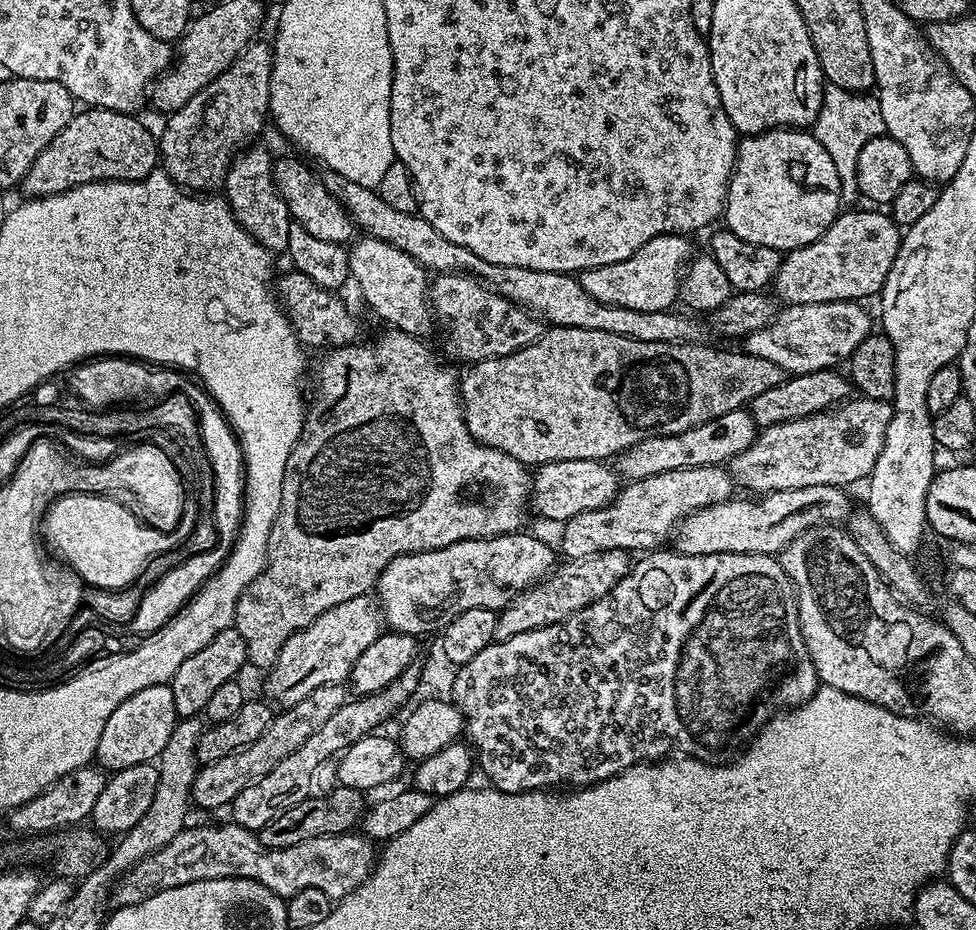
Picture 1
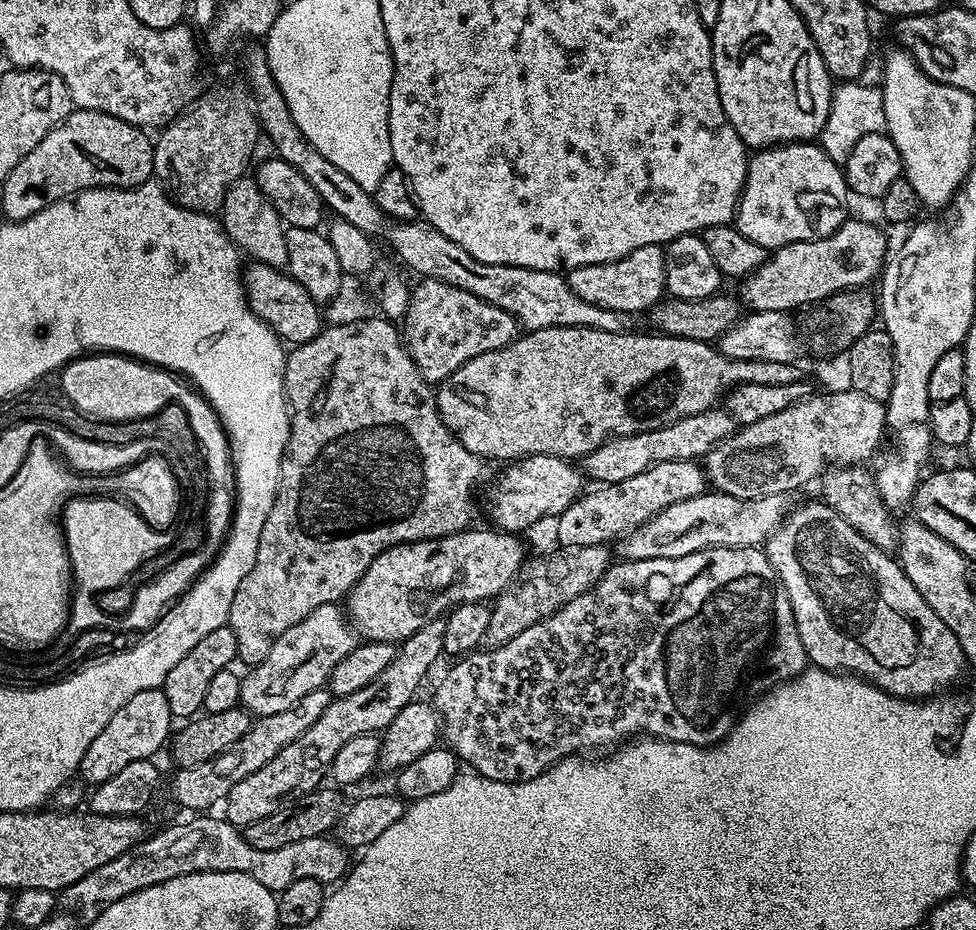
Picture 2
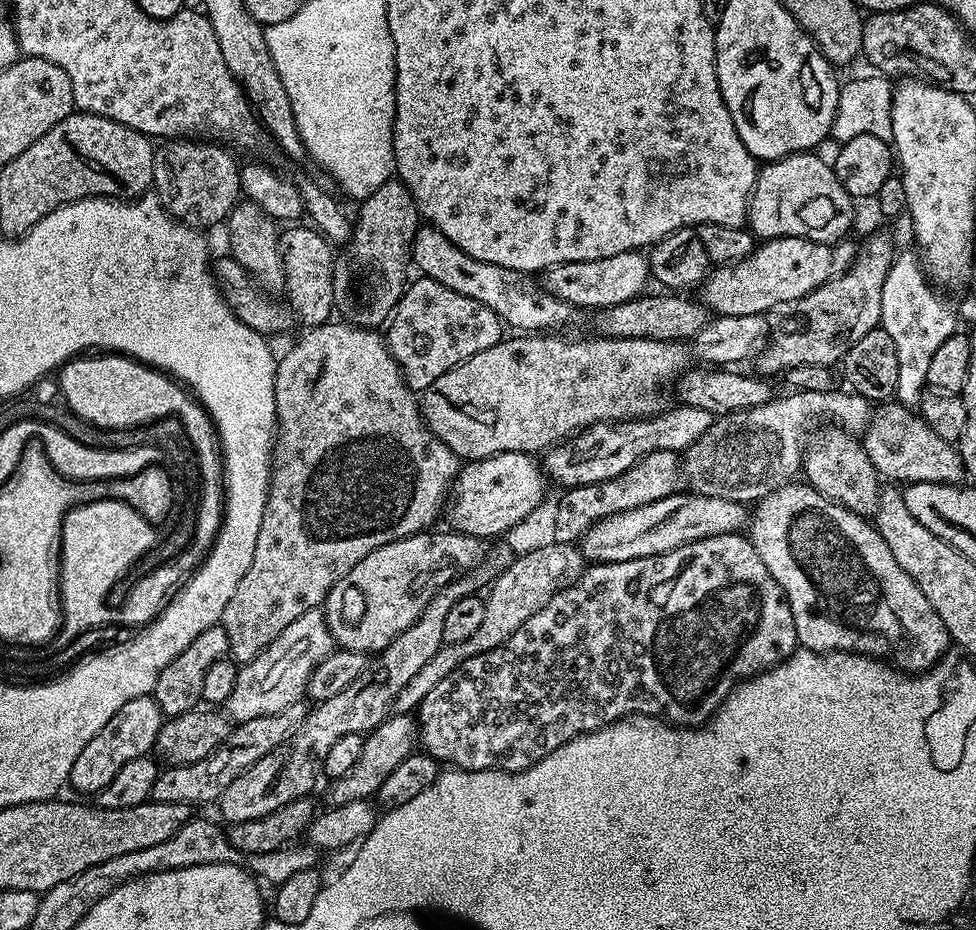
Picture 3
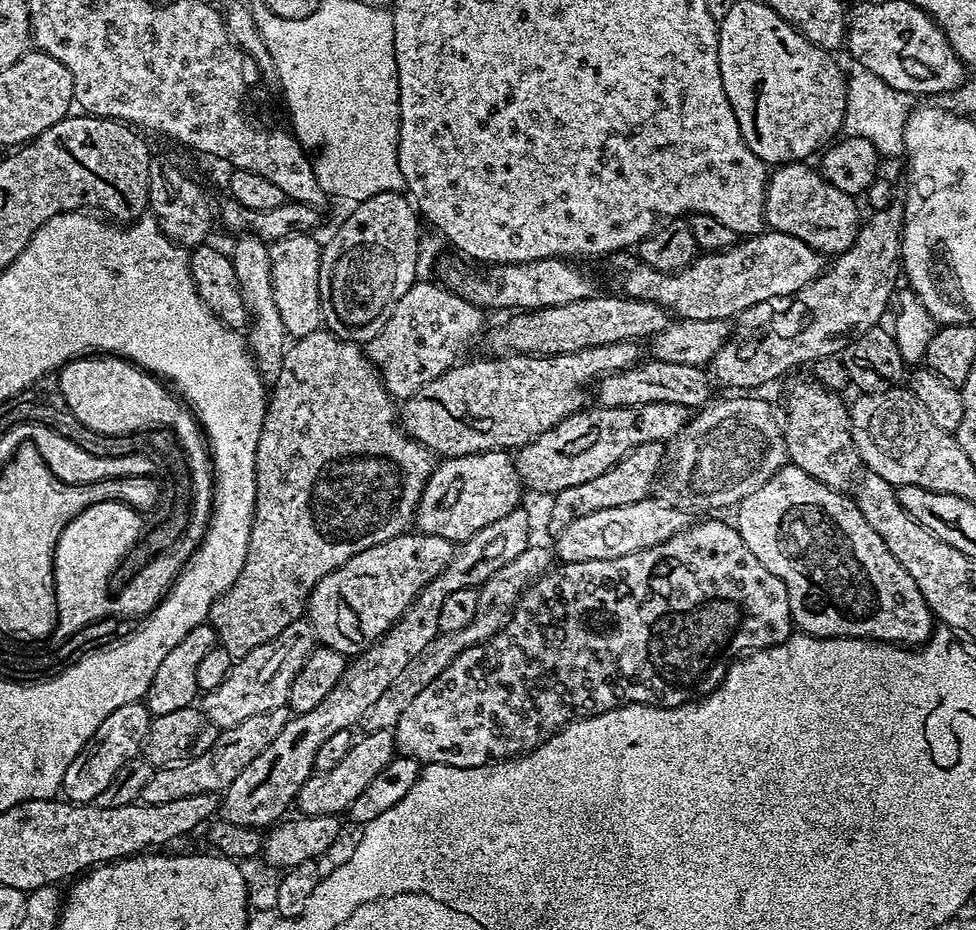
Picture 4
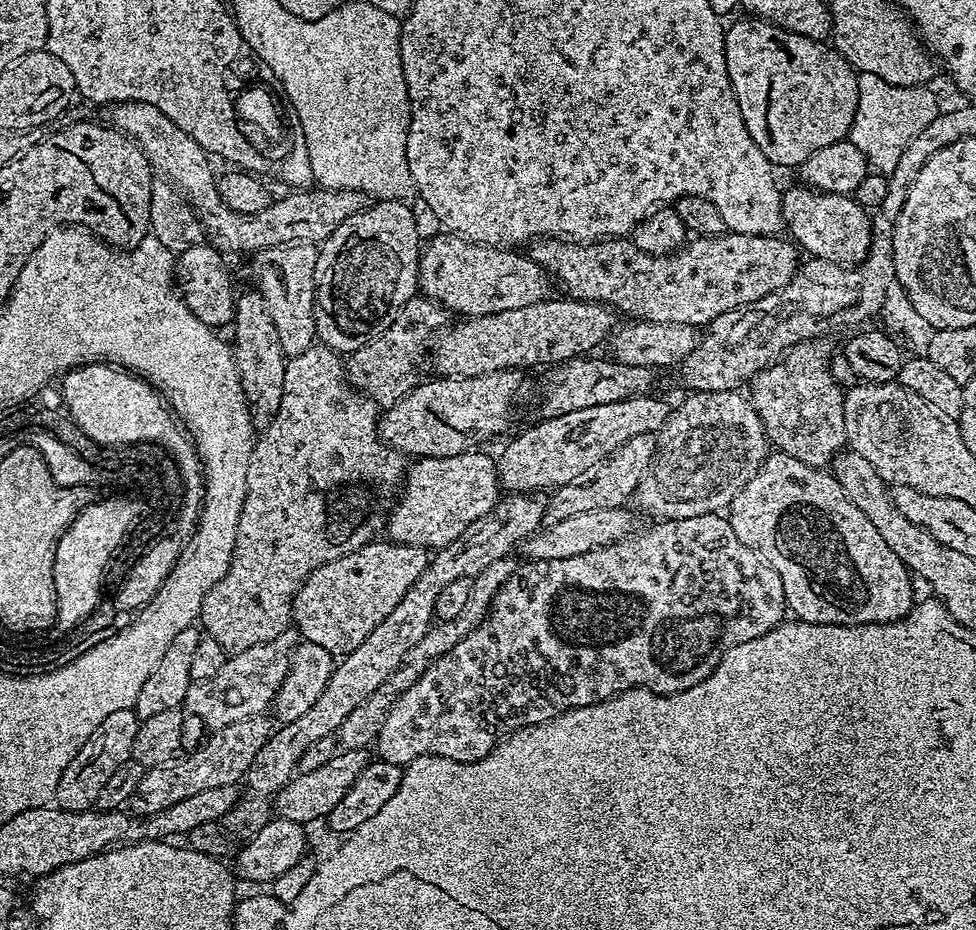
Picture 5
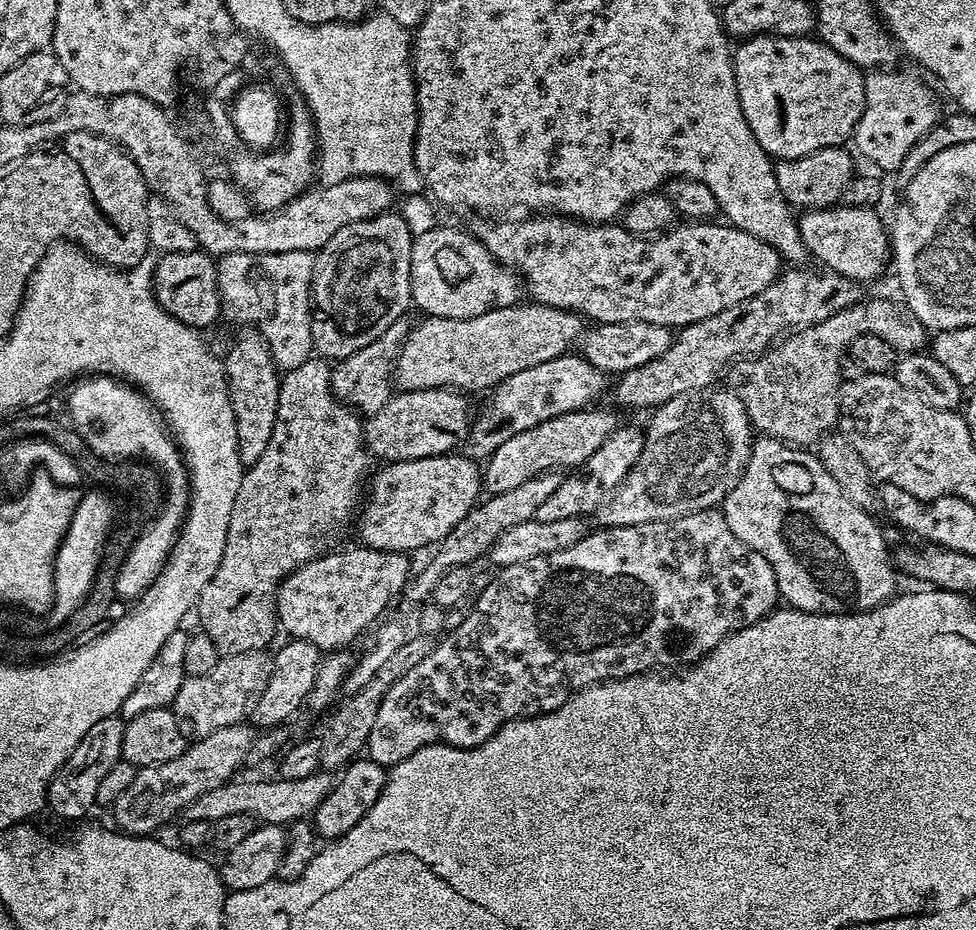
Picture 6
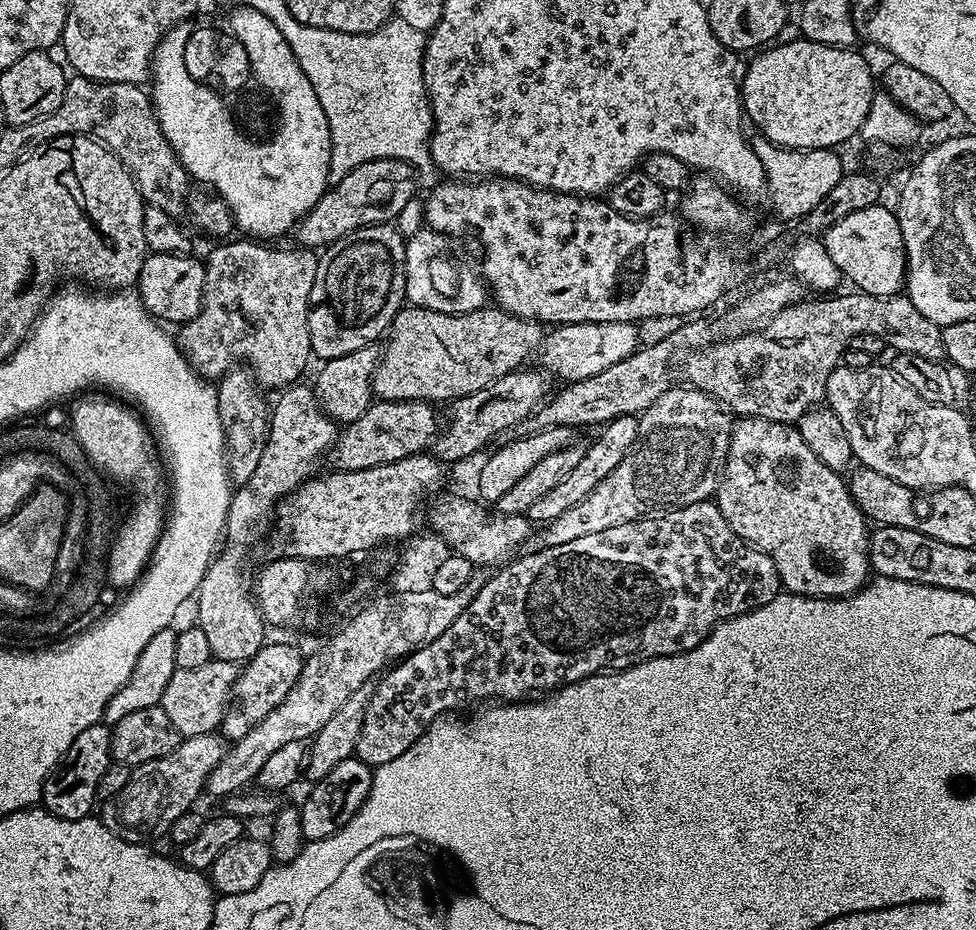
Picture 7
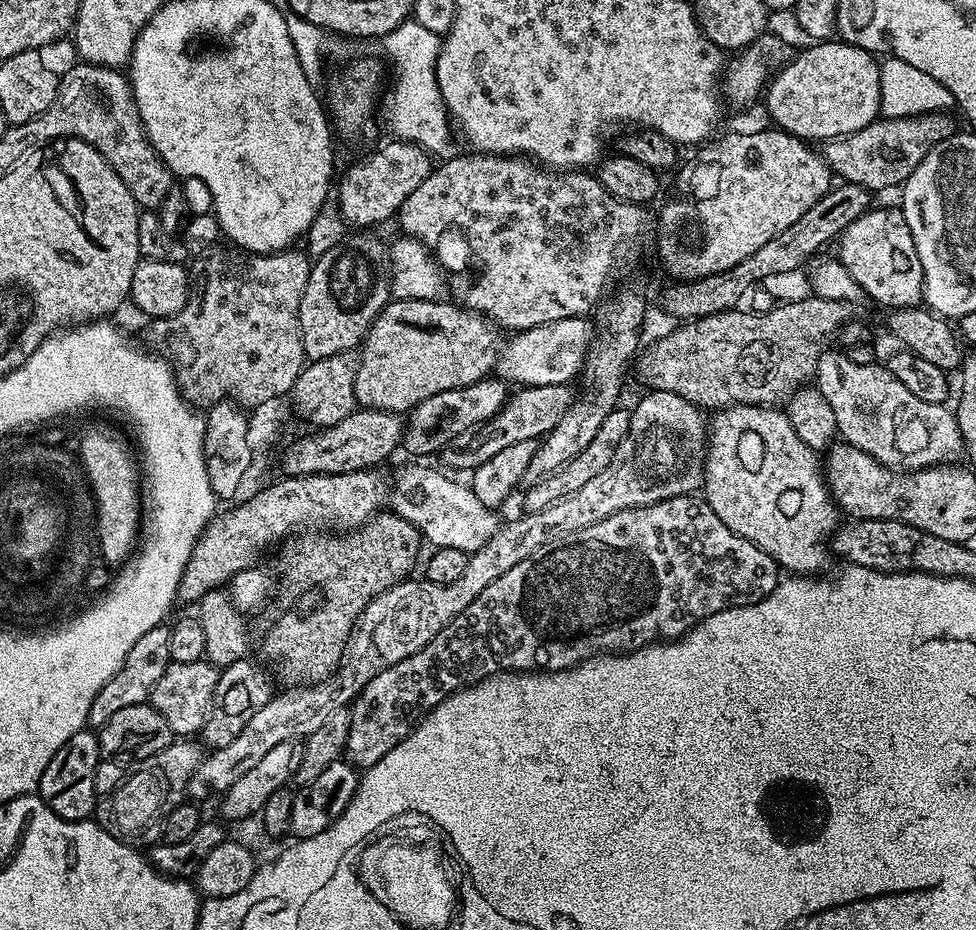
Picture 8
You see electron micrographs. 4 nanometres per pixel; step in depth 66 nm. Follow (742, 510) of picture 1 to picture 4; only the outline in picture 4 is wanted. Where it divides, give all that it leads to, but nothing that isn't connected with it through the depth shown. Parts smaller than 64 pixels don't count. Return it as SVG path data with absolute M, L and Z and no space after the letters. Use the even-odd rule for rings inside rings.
M663 498L630 502L630 506L610 506L610 510L594 510L594 514L576 518L570 522L570 526L566 526L566 530L555 533L554 556L565 564L622 558L626 554L634 554L674 538L674 534L688 527L688 516L685 509L676 508Z

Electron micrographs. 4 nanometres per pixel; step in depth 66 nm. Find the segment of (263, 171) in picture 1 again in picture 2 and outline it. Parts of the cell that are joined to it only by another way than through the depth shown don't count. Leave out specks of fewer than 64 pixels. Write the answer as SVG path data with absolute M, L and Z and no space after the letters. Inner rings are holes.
M241 178L235 180L226 192L224 206L218 213L218 219L224 226L224 232L240 249L245 257L255 263L265 264L271 268L283 269L288 263L286 250L286 225L284 220L274 210L274 206L258 190L255 179Z

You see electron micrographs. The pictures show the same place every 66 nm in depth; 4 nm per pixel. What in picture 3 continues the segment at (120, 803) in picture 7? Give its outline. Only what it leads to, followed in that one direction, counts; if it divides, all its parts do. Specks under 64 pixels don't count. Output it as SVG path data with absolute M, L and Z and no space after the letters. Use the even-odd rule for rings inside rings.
M299 702L286 707L280 713L270 714L266 717L253 718L242 721L233 727L226 738L226 742L215 748L210 755L193 764L177 764L168 766L159 773L153 784L151 799L155 802L170 802L171 804L208 804L219 801L220 796L258 758L266 758L270 750L274 750L282 742L286 742L294 734L294 730L308 716L309 705Z

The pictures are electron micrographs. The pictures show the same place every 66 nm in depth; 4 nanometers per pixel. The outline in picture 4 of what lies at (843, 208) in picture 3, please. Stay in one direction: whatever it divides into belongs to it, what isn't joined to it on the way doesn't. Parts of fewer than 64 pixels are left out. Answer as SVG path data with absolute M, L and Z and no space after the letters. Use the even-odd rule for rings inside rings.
M804 162L781 164L768 177L768 193L764 203L764 219L773 232L785 232L802 238L821 254L839 254L856 241L860 233L862 215L856 209L857 201L838 190Z

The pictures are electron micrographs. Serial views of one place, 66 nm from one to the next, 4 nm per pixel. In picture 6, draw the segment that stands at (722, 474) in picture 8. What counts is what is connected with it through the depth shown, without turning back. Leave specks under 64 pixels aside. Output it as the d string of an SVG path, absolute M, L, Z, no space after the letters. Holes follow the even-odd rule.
M765 434L753 439L748 467L744 469L739 484L735 484L729 490L728 496L723 502L722 511L726 518L726 526L730 526L730 530L734 530L734 538L738 538L746 546L750 546L755 552L762 554L766 558L766 562L772 564L774 578L778 582L778 590L785 605L798 608L803 612L868 612L897 595L896 576L898 577L898 572L894 567L893 557L890 555L890 548L888 552L888 544L884 541L884 532L876 525L876 520L872 517L873 513L869 509L859 508L842 490L842 486L838 486L838 482L834 482L834 478L830 478L830 474L826 474L819 455L807 447L787 444L784 440L776 440L775 437Z

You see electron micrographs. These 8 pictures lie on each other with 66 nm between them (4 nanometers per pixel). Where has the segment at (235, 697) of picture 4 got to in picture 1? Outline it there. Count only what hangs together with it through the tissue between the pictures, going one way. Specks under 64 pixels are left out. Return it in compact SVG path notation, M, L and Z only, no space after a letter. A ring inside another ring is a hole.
M371 595L350 598L331 607L310 626L296 631L286 640L279 658L265 675L263 695L277 707L292 707L318 686L343 683L351 675L359 655L377 640L383 630L383 613Z

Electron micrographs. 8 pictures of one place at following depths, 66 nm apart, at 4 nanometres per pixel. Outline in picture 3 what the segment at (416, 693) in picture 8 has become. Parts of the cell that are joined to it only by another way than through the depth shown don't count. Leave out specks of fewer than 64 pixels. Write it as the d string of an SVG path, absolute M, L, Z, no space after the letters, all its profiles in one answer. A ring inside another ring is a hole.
M740 532L714 534L710 538L678 546L666 554L634 558L630 562L592 564L585 567L571 584L561 587L560 591L553 594L544 603L542 610L534 613L506 643L462 662L462 666L458 666L454 674L446 674L446 678L442 678L442 682L438 682L438 686L434 686L434 690L430 690L426 698L422 698L418 709L418 740L425 753L441 765L451 766L456 770L481 772L497 768L503 772L521 772L574 737L585 736L587 732L605 728L606 725L633 714L655 716L673 726L703 726L711 721L714 713L741 680L780 664L797 647L790 602L774 574L766 570L766 562L758 558L751 539Z

